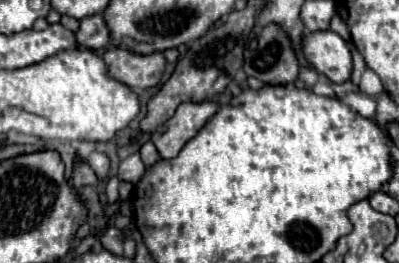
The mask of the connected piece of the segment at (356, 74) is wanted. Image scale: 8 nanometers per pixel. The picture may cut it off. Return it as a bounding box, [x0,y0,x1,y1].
[350,45,366,85]

